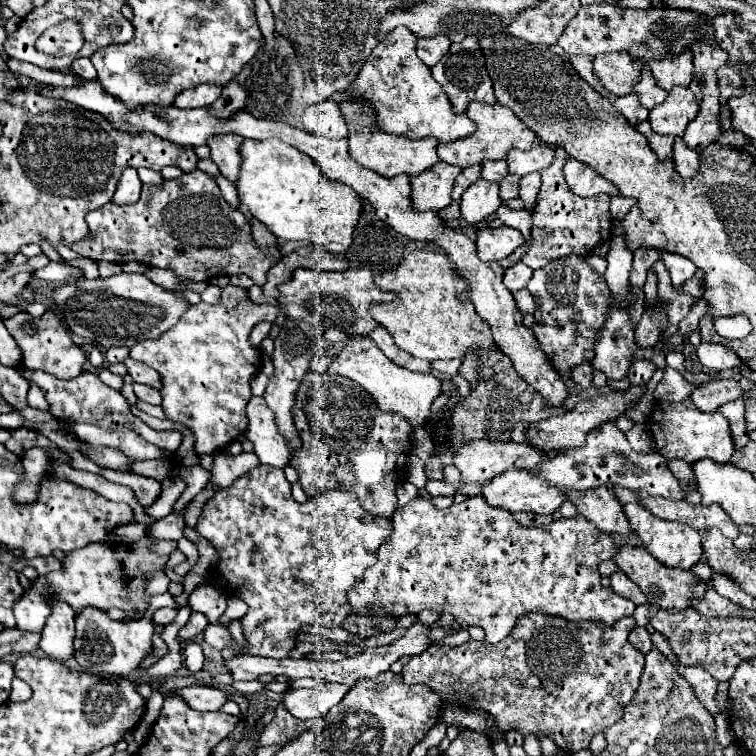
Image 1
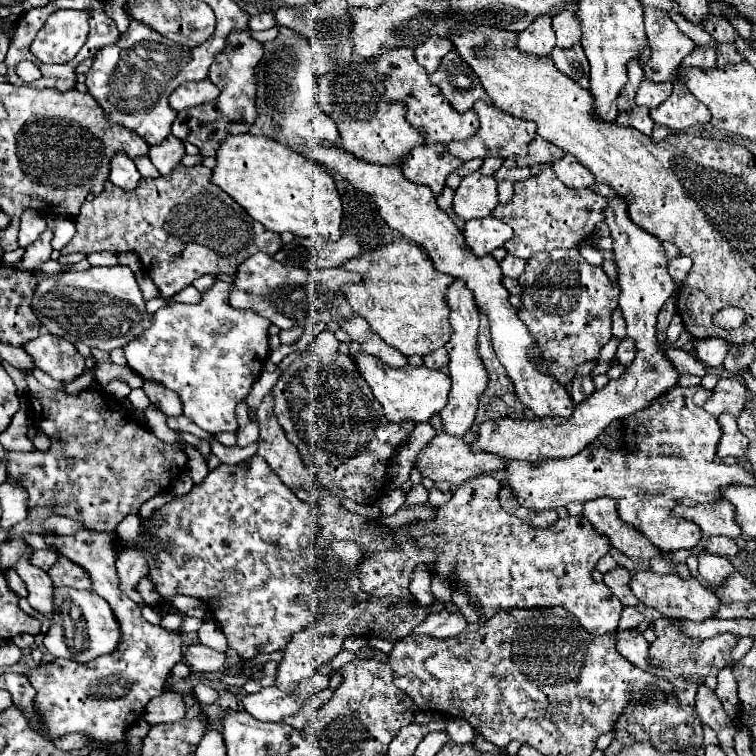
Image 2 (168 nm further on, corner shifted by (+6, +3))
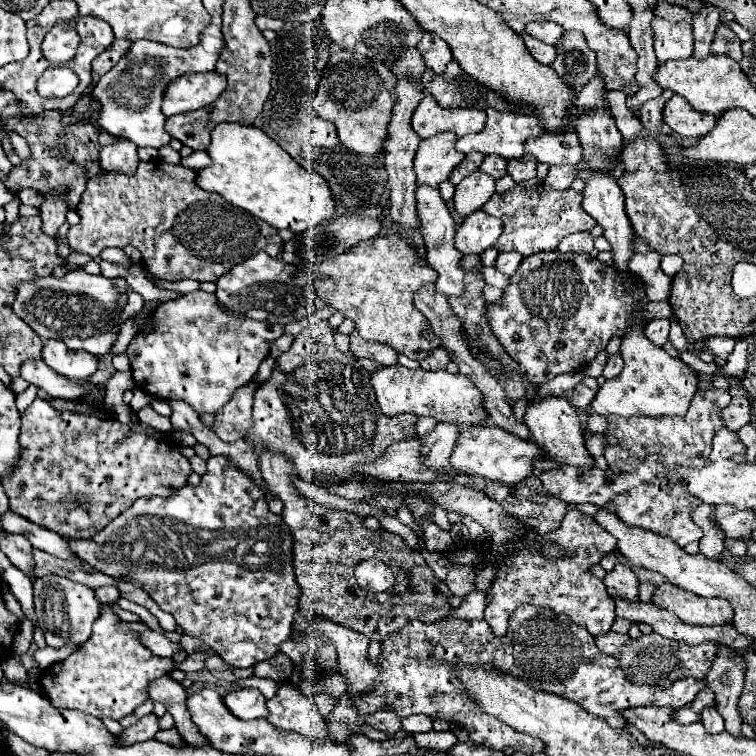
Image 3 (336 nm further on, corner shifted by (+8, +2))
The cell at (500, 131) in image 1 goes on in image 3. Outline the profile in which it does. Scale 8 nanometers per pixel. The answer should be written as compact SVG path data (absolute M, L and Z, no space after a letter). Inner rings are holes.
M488 108L486 114L488 114L486 128L478 134L458 138L456 150L464 154L478 150L482 154L498 154L510 160L510 158L520 158L526 154L524 142L530 136L542 134L540 120L532 114L518 114L518 112L502 114L492 108Z

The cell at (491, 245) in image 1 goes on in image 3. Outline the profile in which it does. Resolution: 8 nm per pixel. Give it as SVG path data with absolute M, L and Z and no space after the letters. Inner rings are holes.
M476 210L456 230L454 246L462 254L482 254L486 248L494 246L500 234L502 234L500 220L492 218L490 214L484 214L484 210Z

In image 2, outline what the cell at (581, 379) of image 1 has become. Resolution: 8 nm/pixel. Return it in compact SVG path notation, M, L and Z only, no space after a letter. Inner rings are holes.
M576 375L574 381L570 383L570 395L572 395L572 401L574 403L580 403L584 401L586 397L590 397L594 393L594 381L590 375Z

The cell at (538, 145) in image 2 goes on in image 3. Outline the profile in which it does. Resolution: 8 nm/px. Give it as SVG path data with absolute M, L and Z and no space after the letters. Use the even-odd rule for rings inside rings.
M576 132L566 134L542 134L528 138L526 152L534 154L544 164L578 164L582 160L582 146Z

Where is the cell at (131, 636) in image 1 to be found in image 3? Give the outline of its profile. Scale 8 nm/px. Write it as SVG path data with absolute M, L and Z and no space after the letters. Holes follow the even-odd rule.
M56 574L34 580L34 606L38 614L38 626L46 636L46 644L52 648L84 644L92 634L92 624L100 616L100 602L96 600L92 588L76 584L68 578L60 578Z

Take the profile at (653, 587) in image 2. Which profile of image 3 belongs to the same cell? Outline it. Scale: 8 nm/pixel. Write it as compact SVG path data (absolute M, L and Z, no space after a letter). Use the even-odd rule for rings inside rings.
M670 582L654 592L652 602L674 612L686 624L716 626L732 622L732 606L724 598L702 598L688 590L680 590Z

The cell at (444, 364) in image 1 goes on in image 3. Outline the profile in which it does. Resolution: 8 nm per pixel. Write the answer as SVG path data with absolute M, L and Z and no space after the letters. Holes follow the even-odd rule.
M440 346L440 348L432 350L432 354L428 354L428 358L420 362L420 366L422 366L424 370L444 370L448 362L450 362L450 358L448 358L446 350Z

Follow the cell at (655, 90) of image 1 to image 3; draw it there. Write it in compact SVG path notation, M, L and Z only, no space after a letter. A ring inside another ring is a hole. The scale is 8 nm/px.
M664 90L658 98L648 100L642 108L640 108L640 122L646 130L654 132L654 134L670 134L672 130L666 126L666 122L662 120L662 110L664 104L672 98L672 90Z

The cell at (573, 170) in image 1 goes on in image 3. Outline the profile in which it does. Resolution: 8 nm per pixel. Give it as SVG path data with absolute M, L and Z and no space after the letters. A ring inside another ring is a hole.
M550 166L550 172L546 176L546 184L556 190L568 190L572 180L576 178L576 166Z

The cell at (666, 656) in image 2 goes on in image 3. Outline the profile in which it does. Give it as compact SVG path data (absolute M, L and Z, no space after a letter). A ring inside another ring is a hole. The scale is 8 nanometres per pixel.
M642 634L636 640L630 640L628 646L622 646L620 652L616 654L620 668L632 682L648 684L648 686L670 686L670 672L680 670L682 676L692 676L692 678L704 678L716 658L718 652L716 642L702 642L696 646L688 646L682 642L674 642L668 638L662 638L660 634Z

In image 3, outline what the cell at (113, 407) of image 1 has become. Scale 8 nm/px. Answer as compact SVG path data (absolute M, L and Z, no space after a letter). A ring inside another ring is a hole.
M46 402L36 404L36 408L40 412L32 412L30 408L22 412L20 462L10 476L2 478L2 486L10 498L12 512L64 538L92 538L92 534L98 534L138 498L168 496L176 488L182 488L192 474L188 458L184 458L168 440L156 440L142 432L134 434L130 426L118 420L100 420L76 412L56 412Z

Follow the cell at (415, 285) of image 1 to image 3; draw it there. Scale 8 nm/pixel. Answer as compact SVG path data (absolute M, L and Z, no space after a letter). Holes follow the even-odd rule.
M390 234L364 240L352 250L322 262L322 272L312 286L328 306L344 314L344 318L354 320L364 340L388 344L396 352L422 362L440 346L440 338L430 330L428 318L414 308L412 294L422 284L436 282L436 278L436 270L424 258L416 258L412 244L398 234Z

